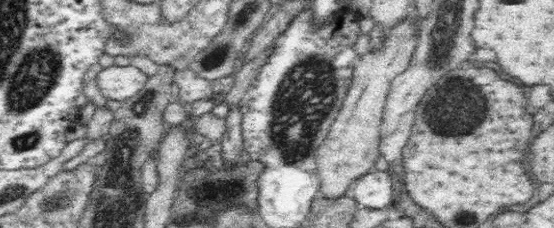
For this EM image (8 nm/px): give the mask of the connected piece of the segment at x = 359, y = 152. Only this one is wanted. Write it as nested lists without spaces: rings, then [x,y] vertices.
[[[404,20],[390,31],[388,46],[380,54],[364,55],[355,63],[352,82],[343,100],[334,124],[324,141],[316,151],[317,173],[320,176],[320,193],[326,197],[344,194],[352,180],[366,174],[374,168],[381,154],[381,132],[383,112],[393,80],[408,66],[416,36],[411,36],[410,20]]]

